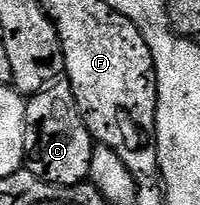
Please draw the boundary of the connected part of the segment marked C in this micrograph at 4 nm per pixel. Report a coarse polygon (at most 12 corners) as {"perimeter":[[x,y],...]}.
{"perimeter":[[69,84],[26,102],[25,173],[90,177],[96,145]]}

